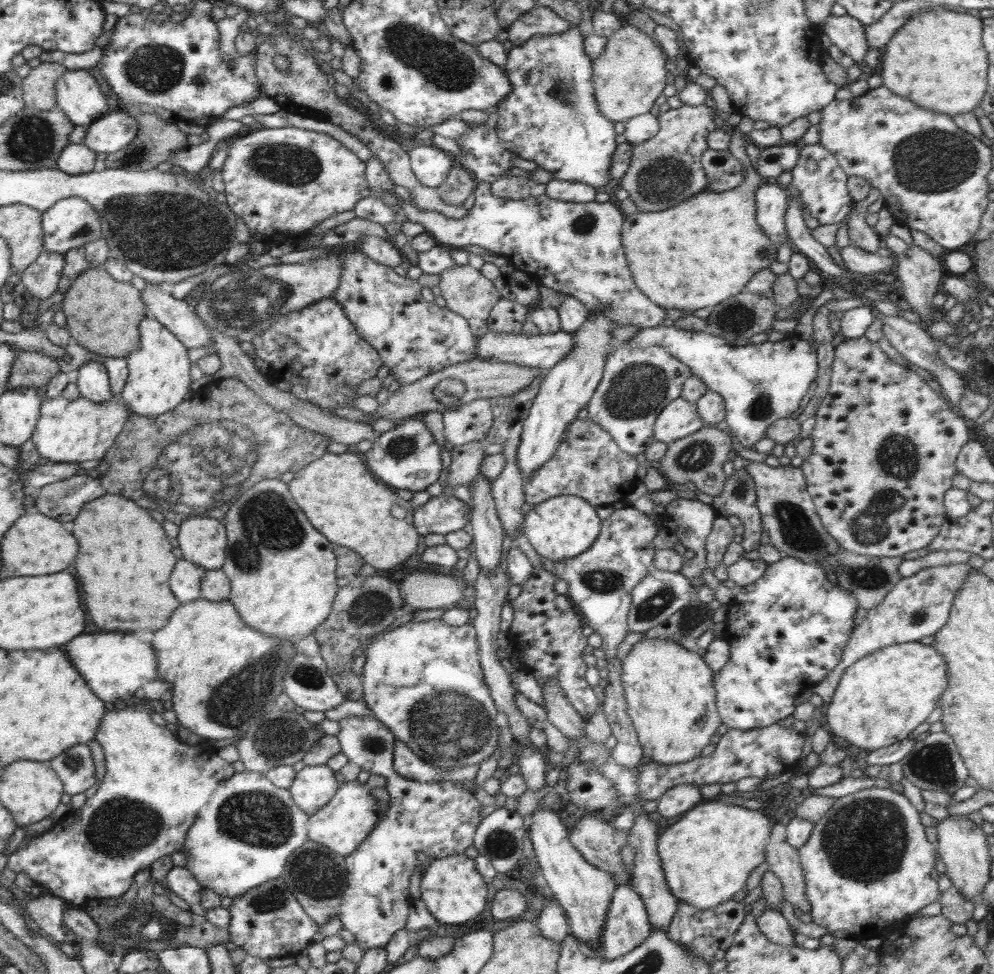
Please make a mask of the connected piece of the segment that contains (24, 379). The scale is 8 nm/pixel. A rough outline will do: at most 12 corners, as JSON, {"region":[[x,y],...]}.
{"region":[[17,350],[6,390],[40,388],[61,372],[58,361]]}

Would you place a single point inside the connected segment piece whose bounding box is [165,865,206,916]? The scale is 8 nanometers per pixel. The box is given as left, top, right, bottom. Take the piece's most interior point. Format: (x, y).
(180, 880)

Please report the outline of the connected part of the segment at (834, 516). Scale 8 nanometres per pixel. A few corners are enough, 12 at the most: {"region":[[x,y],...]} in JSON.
{"region":[[877,342],[835,347],[800,469],[842,549],[948,519],[972,431]]}

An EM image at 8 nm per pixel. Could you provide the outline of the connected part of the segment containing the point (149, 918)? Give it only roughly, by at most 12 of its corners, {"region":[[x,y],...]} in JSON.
{"region":[[136,898],[87,900],[96,941],[129,951],[208,950],[231,938],[208,920],[180,927]]}

